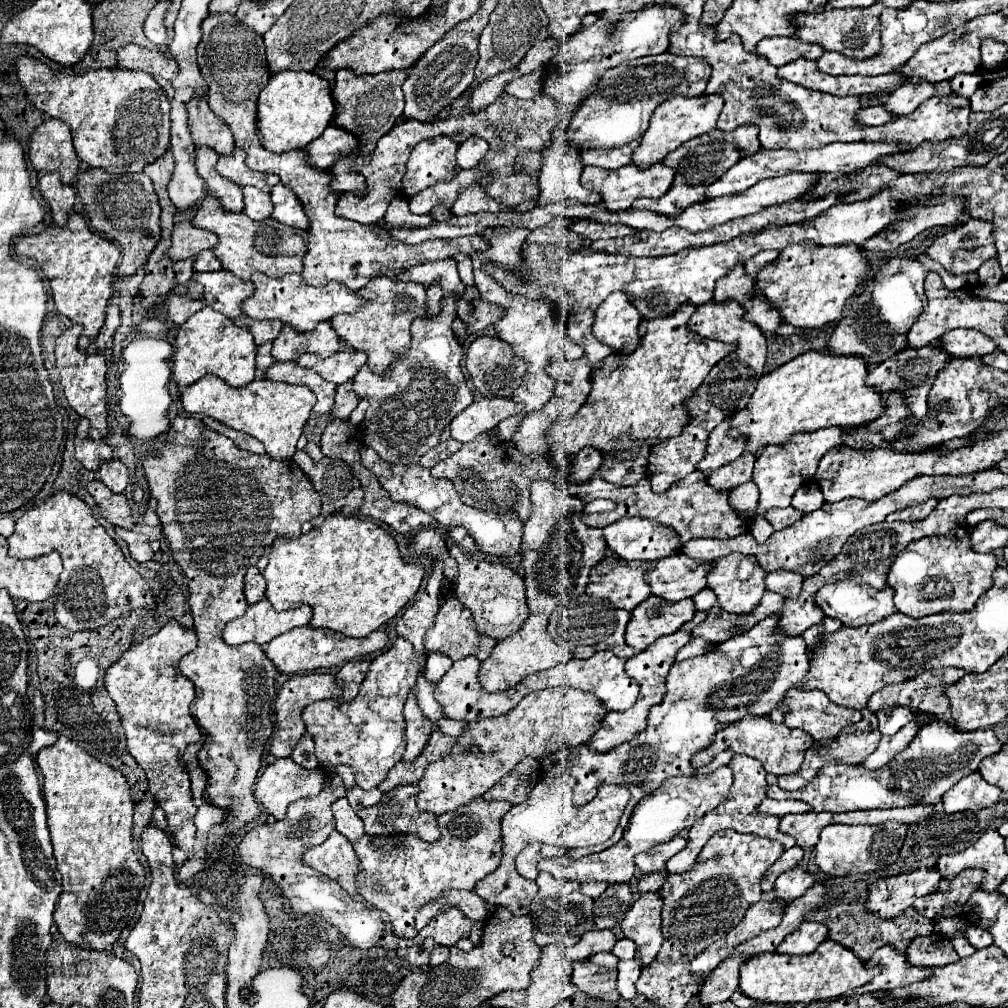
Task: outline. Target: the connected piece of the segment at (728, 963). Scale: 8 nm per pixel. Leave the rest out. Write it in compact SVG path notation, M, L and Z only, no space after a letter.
M736 956L736 958L726 958L724 962L720 962L700 992L700 998L698 998L700 1004L710 1006L714 1002L728 1000L738 988L738 968L746 960L748 960L746 956Z

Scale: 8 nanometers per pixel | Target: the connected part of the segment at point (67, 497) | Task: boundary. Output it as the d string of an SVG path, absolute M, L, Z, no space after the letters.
M66 490L26 510L8 538L8 554L22 560L44 556L52 550L58 550L64 562L56 592L56 620L64 628L74 632L96 630L132 608L156 608L148 582L130 568L120 546L94 518L90 506Z

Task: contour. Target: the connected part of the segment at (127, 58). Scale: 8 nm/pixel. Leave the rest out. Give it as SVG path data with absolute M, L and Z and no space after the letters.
M128 44L118 50L118 66L128 70L142 70L146 74L158 74L172 80L178 74L176 60L168 60L160 50L148 50L138 44Z

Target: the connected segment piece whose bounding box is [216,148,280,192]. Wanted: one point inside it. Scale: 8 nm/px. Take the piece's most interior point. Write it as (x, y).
(233, 167)

